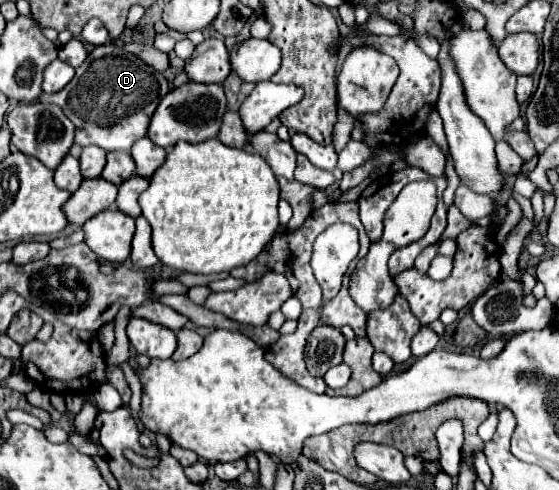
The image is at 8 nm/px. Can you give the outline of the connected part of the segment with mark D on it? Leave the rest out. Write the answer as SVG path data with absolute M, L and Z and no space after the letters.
M105 43L87 55L87 61L77 67L69 85L53 95L43 93L39 101L55 103L63 109L77 127L75 143L81 147L97 145L105 151L131 151L131 145L147 135L149 119L167 91L169 83L163 73L157 73L153 67L115 43Z

